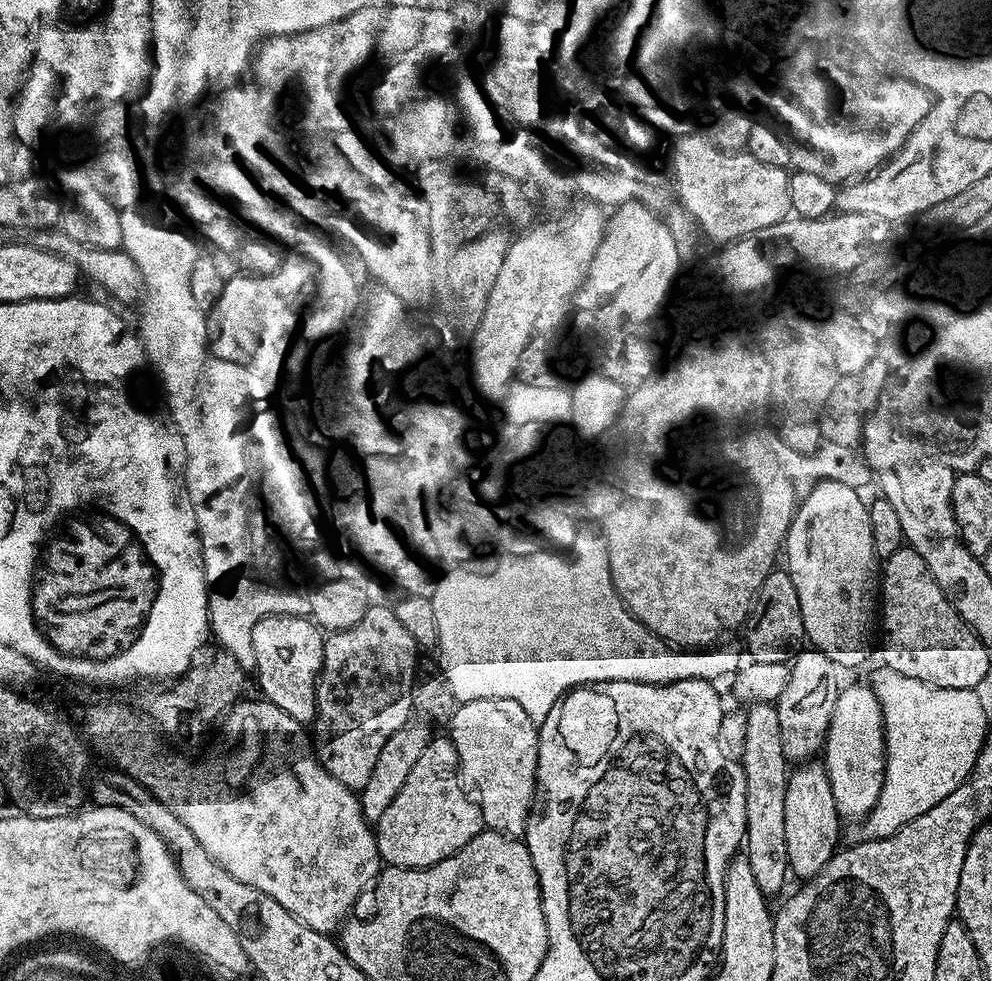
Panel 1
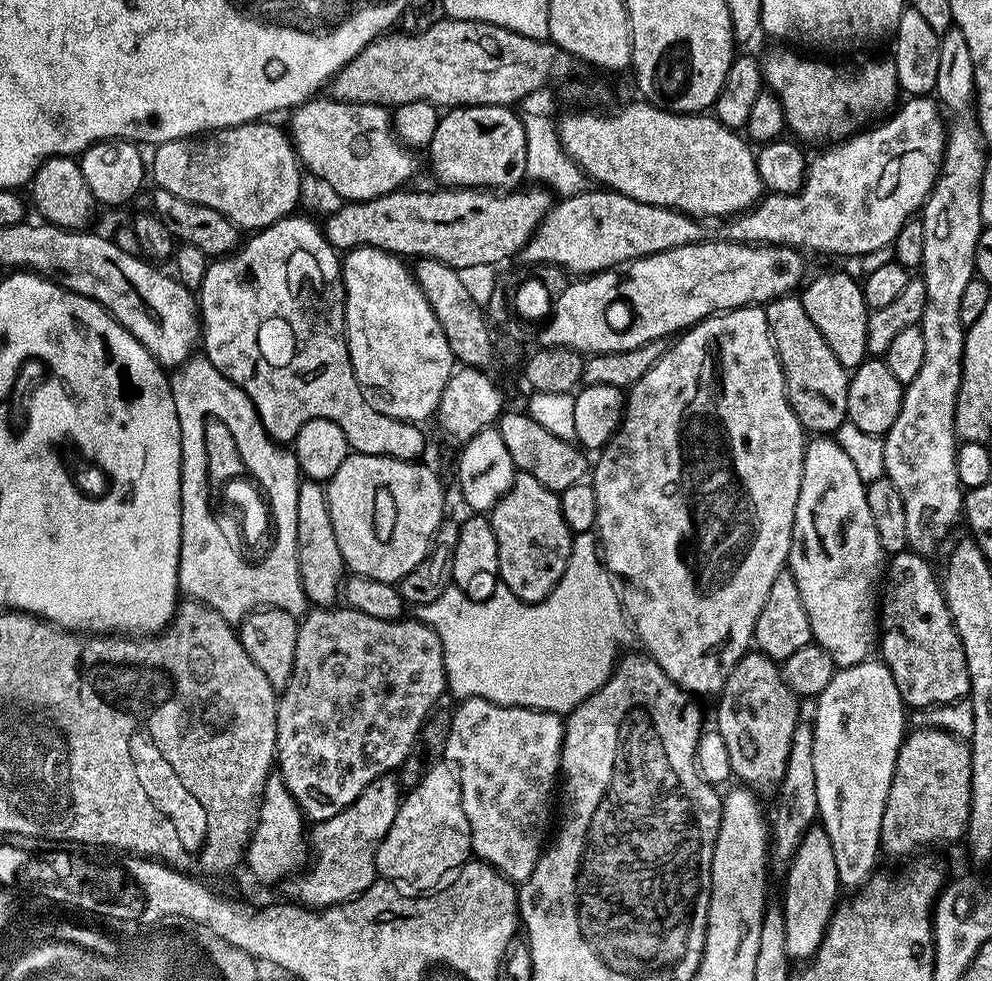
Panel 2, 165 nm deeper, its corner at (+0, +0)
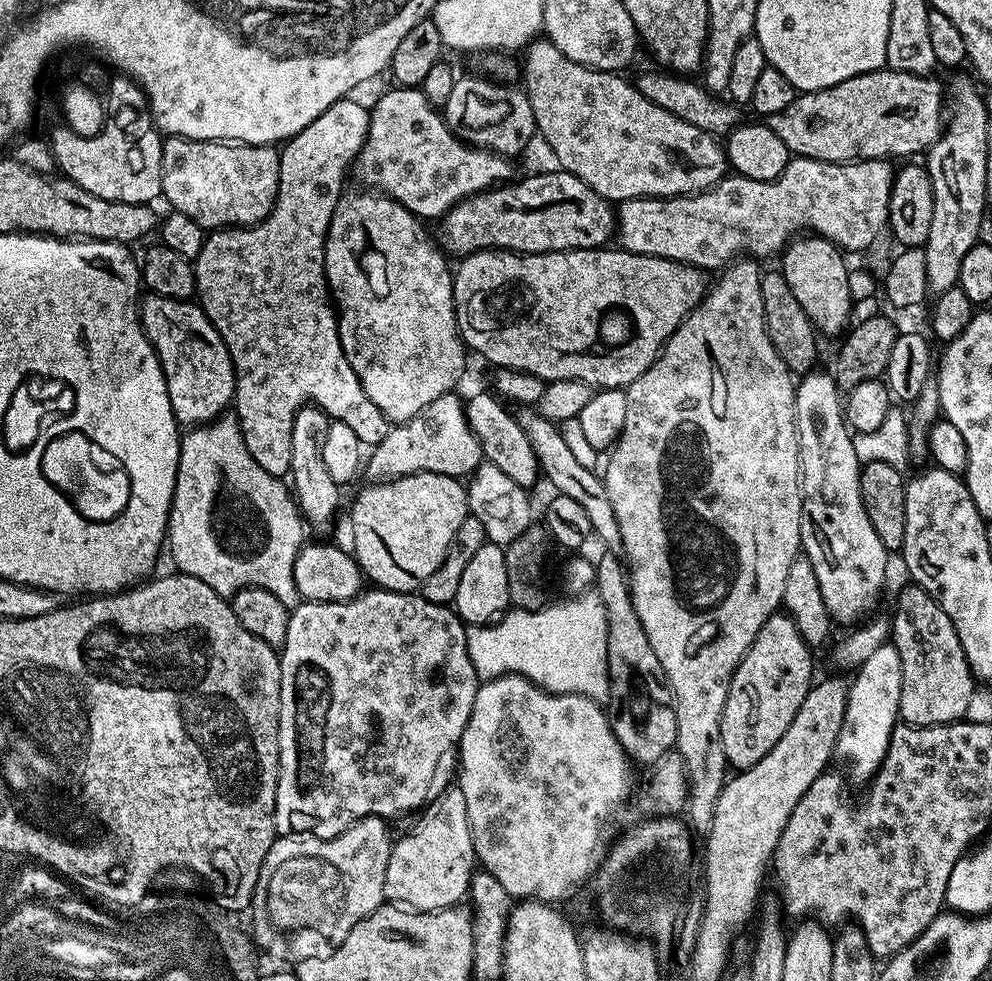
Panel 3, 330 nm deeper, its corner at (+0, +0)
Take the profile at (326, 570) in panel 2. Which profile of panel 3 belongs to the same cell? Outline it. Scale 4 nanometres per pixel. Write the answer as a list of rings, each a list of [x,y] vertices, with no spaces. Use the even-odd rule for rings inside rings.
[[[300,408],[294,418],[294,430],[290,438],[290,488],[294,493],[297,508],[307,527],[316,532],[328,532],[336,520],[336,511],[340,508],[341,485],[330,478],[326,465],[322,463],[322,442],[326,439],[329,426],[328,416],[321,408]]]

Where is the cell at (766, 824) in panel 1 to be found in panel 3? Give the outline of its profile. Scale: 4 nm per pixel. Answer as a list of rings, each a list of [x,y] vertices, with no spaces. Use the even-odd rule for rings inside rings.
[[[777,610],[773,612],[770,618],[766,618],[762,630],[758,630],[754,642],[746,650],[746,654],[740,659],[740,664],[734,670],[734,678],[730,682],[730,690],[728,691],[726,706],[722,714],[722,750],[726,750],[726,758],[733,769],[743,770],[754,766],[754,762],[762,762],[762,758],[766,758],[766,754],[770,754],[770,750],[774,750],[778,738],[782,738],[782,734],[786,734],[786,726],[790,726],[790,722],[794,722],[794,714],[798,714],[798,706],[802,706],[802,698],[806,698],[809,688],[814,683],[814,675],[812,676],[812,656],[814,656],[813,649],[809,648],[806,641],[802,638],[802,634],[798,632],[798,626],[794,626],[794,622],[787,614]]]

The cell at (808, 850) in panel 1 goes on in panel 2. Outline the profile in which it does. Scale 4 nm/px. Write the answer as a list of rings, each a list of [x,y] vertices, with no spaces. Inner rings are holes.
[[[809,828],[787,866],[786,875],[788,877],[784,880],[784,900],[782,899],[786,918],[786,950],[793,961],[808,962],[822,942],[824,931],[842,892],[838,866],[834,866],[834,849],[830,846],[830,838],[826,838],[824,828]]]

